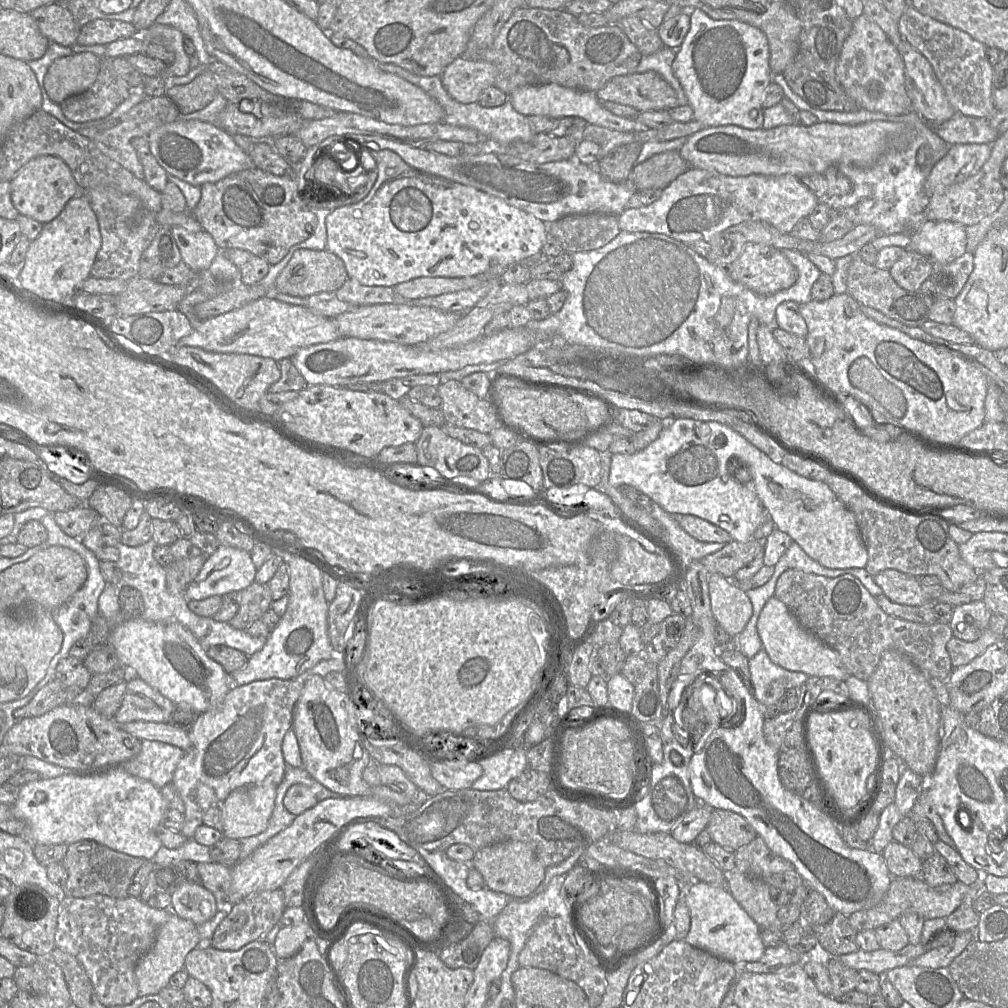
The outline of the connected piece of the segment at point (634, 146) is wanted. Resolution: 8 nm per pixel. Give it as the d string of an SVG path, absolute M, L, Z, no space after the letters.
M638 142L619 146L600 159L596 168L608 181L623 183L629 181L630 173L636 165L636 159L642 149Z

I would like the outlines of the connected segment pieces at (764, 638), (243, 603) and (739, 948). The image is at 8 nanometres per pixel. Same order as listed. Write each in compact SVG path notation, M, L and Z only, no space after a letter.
M775 596L763 607L758 617L757 631L770 660L786 670L803 672L808 676L833 677L842 681L850 676L837 652L802 627L787 606Z
M254 581L240 591L239 610L229 621L230 625L235 629L246 631L254 621L262 618L272 601L268 584L259 584Z
M694 881L683 888L691 919L690 930L684 940L686 943L733 964L760 960L766 949L760 936L761 928L733 898L726 886Z

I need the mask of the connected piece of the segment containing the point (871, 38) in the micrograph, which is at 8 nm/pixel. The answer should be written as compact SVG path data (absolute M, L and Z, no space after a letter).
M865 14L853 20L852 30L843 44L836 77L845 92L863 109L887 115L912 111L905 86L905 65L897 47L886 33Z

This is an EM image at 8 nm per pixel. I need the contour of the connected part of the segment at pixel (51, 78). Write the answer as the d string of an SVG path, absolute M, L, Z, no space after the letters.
M90 52L58 58L45 74L44 89L53 102L60 104L89 89L99 74L100 65L100 59Z

